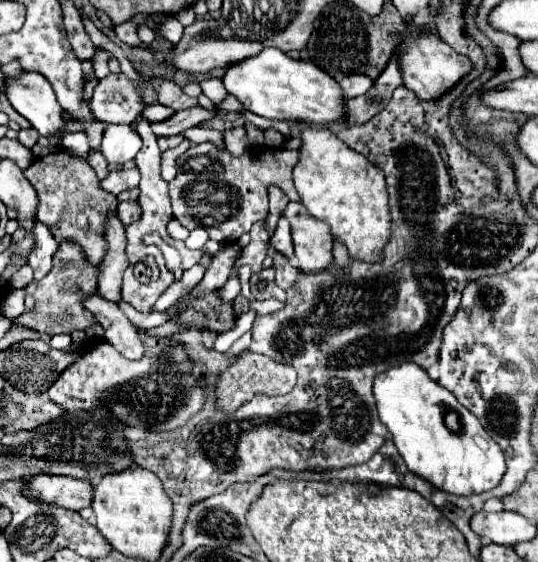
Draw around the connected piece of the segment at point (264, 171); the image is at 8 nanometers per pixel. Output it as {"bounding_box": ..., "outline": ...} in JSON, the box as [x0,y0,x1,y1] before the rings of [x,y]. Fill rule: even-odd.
{"bounding_box":[171,141,299,245],"outline":[[[209,141],[191,145],[191,149],[177,159],[179,173],[171,181],[173,217],[189,231],[203,227],[209,233],[209,239],[221,245],[235,243],[243,233],[249,233],[253,223],[265,221],[269,185],[277,185],[291,201],[299,201],[299,193],[295,191],[291,177],[297,163],[299,151],[291,149],[271,149],[261,145],[233,157]]]}

